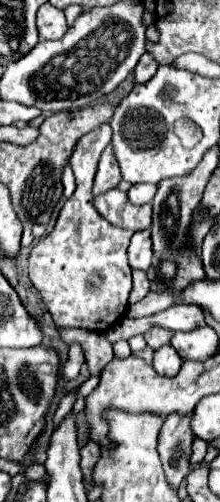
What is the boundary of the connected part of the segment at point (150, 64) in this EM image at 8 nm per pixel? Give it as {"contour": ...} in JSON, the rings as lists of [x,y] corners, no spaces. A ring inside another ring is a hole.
{"contour":[[[143,54],[137,68],[135,68],[135,84],[149,82],[153,78],[153,74],[157,72],[157,68],[159,68],[159,64],[153,60],[153,56]]]}

